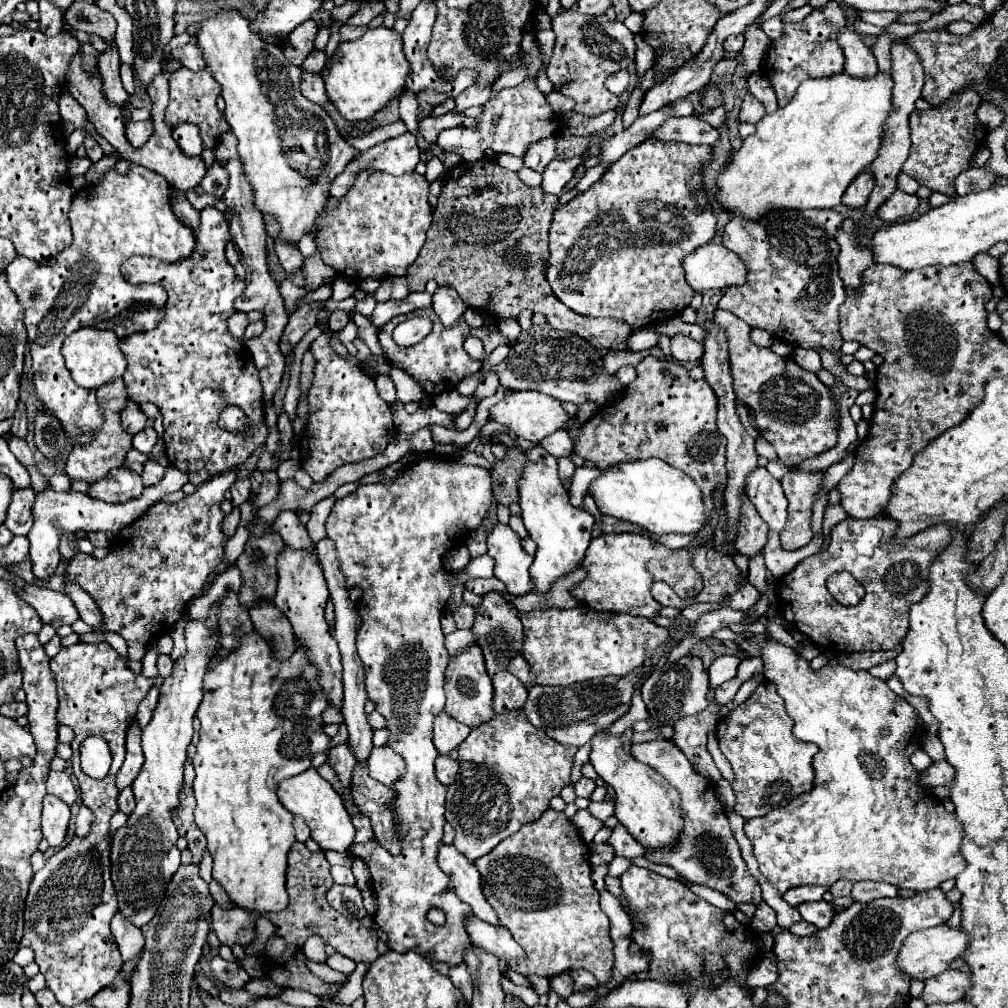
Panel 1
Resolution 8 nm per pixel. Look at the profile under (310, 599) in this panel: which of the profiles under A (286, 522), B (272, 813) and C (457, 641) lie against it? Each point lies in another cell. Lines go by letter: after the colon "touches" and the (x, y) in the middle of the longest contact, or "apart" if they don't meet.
A: touches (300, 549)
B: touches (315, 668)
C: apart

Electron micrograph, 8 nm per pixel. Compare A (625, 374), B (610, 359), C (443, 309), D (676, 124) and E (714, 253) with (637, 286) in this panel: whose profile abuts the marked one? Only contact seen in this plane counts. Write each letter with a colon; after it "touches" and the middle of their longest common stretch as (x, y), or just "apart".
A: apart
B: apart
C: apart
D: touches (681, 142)
E: touches (684, 268)

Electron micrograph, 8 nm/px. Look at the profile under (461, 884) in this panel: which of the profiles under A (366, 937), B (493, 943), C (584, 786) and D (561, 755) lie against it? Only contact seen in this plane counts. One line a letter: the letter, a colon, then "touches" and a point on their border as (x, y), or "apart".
A: apart
B: touches (484, 920)
C: apart
D: touches (462, 853)

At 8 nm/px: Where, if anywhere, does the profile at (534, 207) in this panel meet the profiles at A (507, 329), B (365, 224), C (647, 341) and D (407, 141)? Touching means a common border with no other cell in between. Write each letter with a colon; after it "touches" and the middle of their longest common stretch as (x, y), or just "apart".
A: touches (507, 317)
B: touches (424, 242)
C: touches (627, 340)
D: apart

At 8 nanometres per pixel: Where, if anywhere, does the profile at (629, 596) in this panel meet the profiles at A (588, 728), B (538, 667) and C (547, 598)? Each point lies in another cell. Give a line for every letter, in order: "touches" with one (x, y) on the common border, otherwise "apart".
A: apart
B: touches (615, 612)
C: touches (578, 583)

